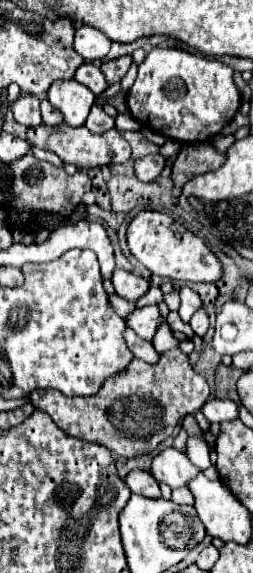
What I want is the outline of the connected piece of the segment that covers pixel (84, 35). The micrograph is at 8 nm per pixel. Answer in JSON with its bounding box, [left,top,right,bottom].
[74,25,112,61]

